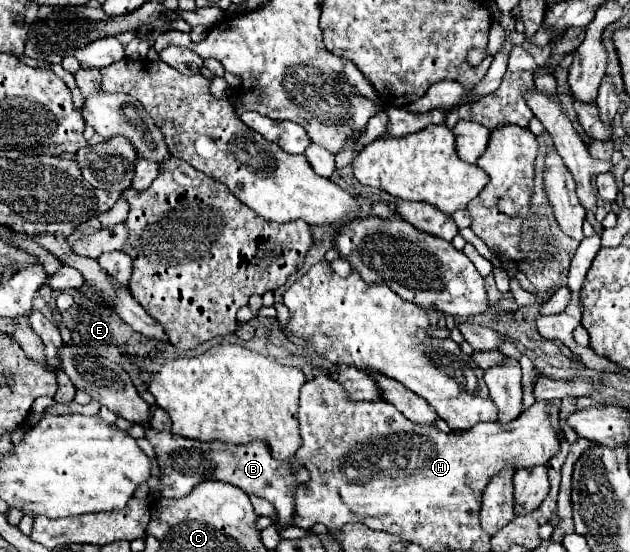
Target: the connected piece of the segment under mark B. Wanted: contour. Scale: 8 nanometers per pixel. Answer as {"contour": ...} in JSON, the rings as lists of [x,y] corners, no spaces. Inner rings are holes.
{"contour":[[[146,430],[148,442],[154,446],[156,460],[162,472],[160,480],[160,494],[170,498],[184,498],[188,496],[194,486],[206,482],[206,480],[218,480],[228,482],[232,486],[242,488],[246,494],[254,494],[260,498],[266,498],[276,508],[276,526],[288,528],[292,526],[294,516],[294,490],[296,490],[296,474],[292,470],[292,462],[298,462],[294,456],[292,460],[276,460],[272,456],[272,450],[266,446],[266,442],[254,440],[244,446],[236,446],[232,442],[200,442],[184,436],[176,436],[172,432],[156,432]]]}

